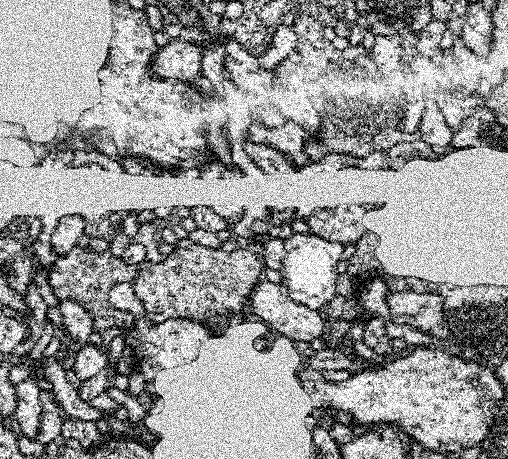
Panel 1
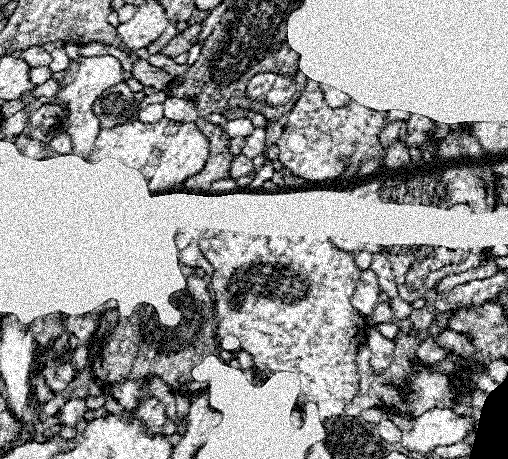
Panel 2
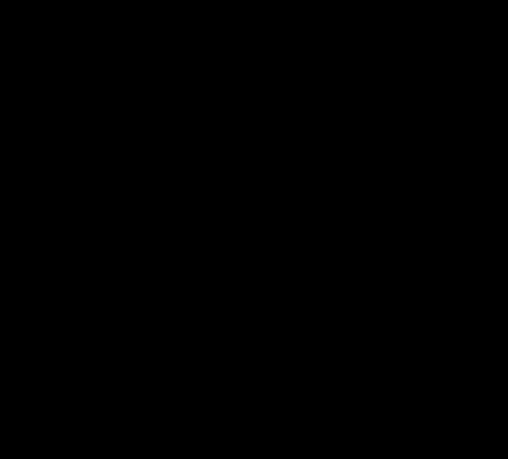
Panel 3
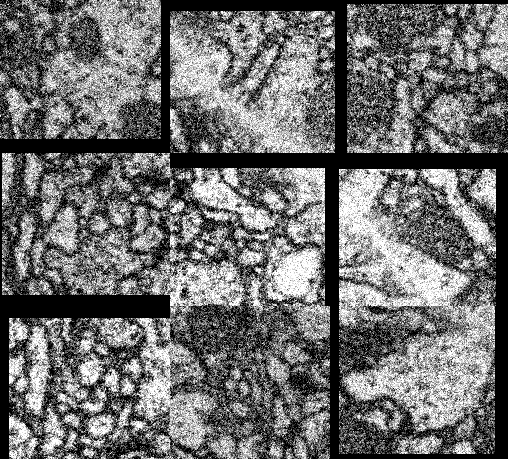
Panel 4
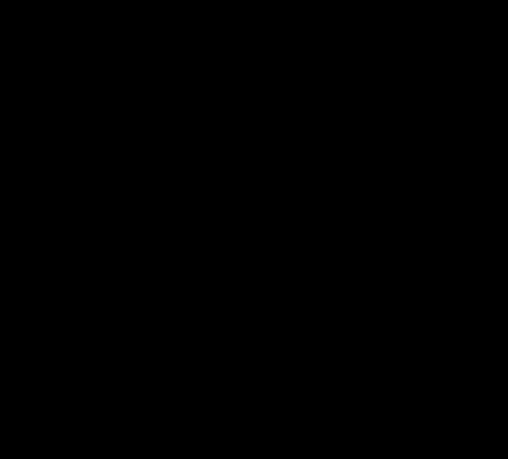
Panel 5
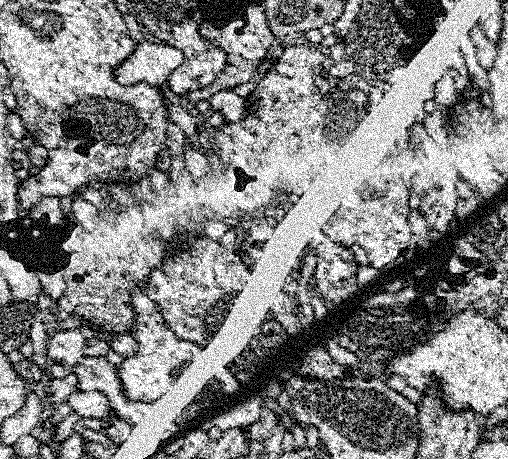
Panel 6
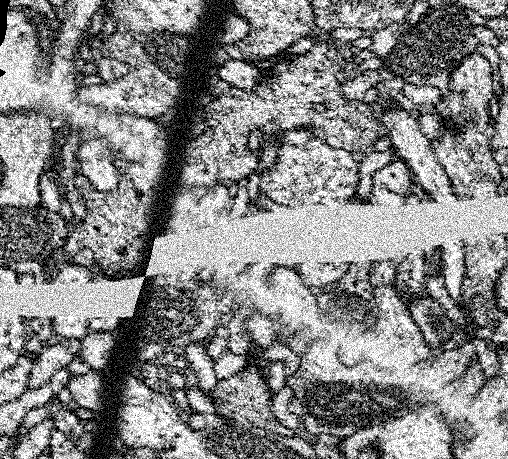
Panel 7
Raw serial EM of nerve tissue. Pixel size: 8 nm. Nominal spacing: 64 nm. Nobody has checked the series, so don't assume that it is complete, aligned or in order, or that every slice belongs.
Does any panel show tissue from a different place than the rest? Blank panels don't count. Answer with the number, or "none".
2

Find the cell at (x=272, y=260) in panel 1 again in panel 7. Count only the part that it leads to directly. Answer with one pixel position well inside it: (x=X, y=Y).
(x=215, y=199)

